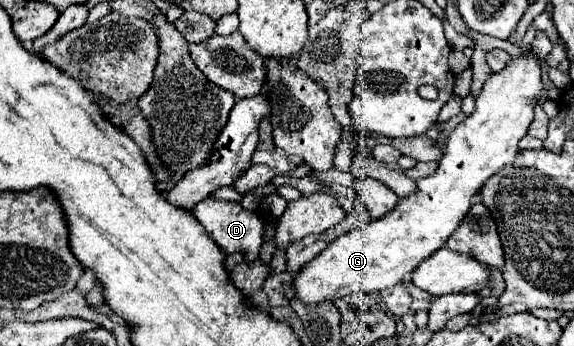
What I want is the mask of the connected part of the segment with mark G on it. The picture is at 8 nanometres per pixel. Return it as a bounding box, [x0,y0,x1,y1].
[291,51,543,303]

